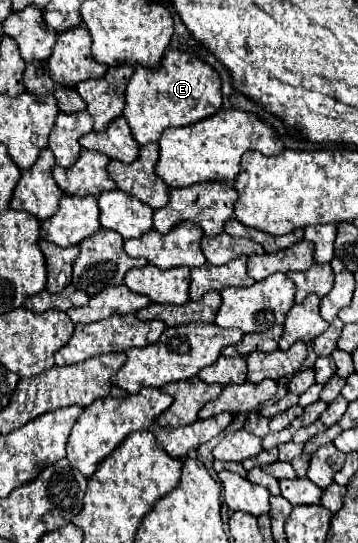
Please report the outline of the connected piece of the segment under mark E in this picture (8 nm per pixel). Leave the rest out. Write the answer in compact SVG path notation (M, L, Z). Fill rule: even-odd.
M171 48L165 52L159 70L149 70L143 66L135 68L135 74L127 84L125 98L127 106L123 110L123 116L131 126L133 138L141 146L159 142L165 128L189 126L213 116L223 104L219 74L199 58Z

